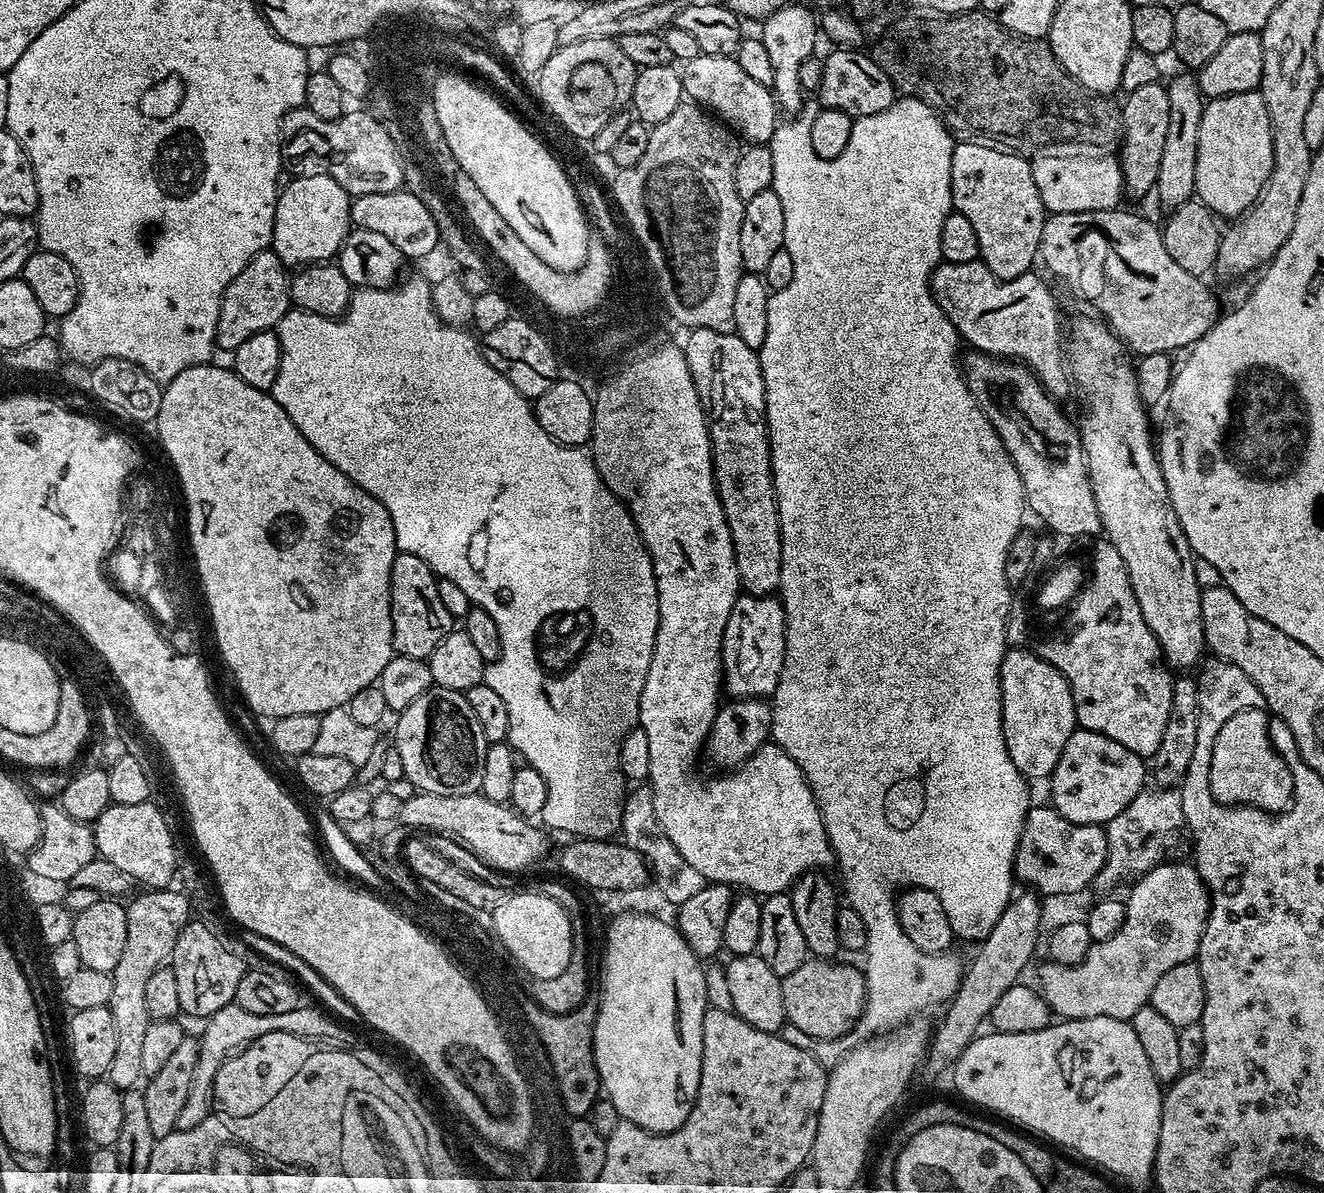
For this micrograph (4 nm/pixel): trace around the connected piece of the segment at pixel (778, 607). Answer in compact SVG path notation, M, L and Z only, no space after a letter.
M775 595L737 596L730 610L730 618L726 622L724 637L720 643L720 665L724 668L722 688L732 698L768 698L778 686L778 678L782 674L784 655L786 654L786 618L784 606Z

